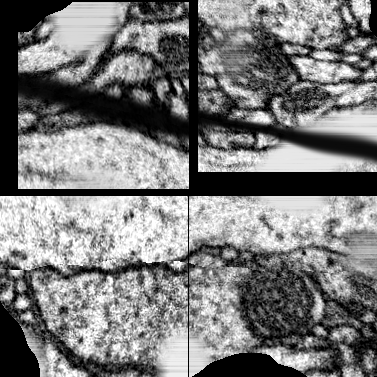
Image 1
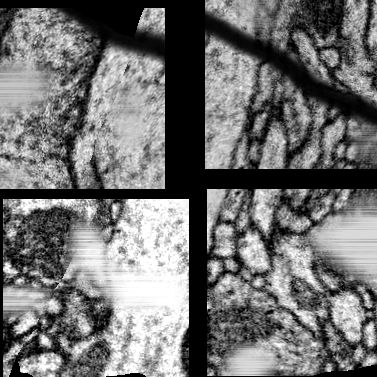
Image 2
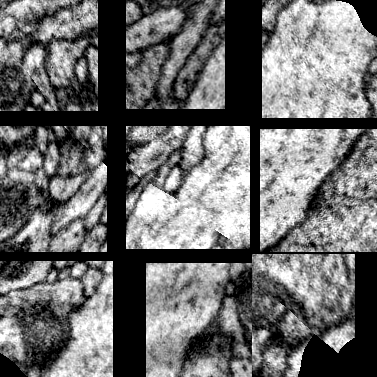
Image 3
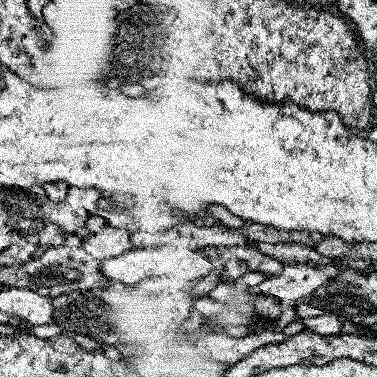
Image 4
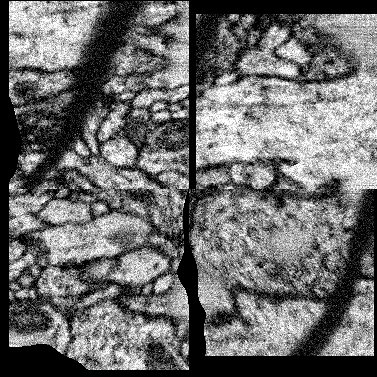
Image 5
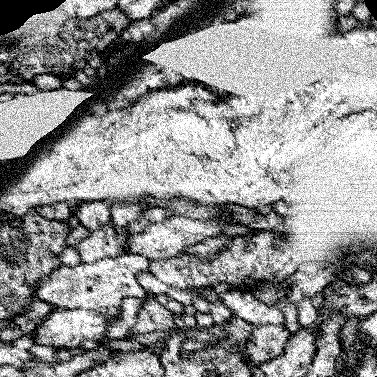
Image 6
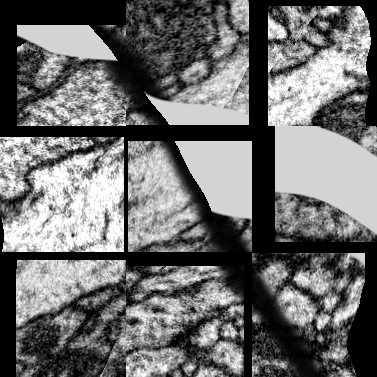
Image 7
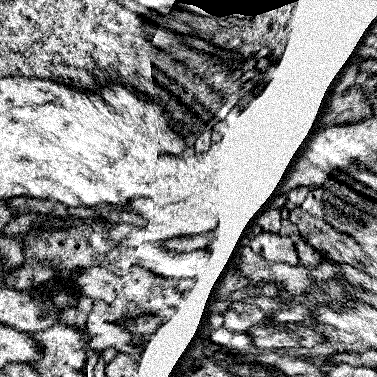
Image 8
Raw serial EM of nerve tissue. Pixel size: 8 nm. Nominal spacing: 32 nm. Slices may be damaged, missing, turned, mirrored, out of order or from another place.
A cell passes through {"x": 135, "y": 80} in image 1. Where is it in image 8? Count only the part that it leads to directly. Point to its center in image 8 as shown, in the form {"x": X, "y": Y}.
{"x": 123, "y": 373}

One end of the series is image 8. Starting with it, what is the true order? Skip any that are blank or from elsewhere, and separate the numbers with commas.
8, 7, 6, 5, 2, 3, 4, 1

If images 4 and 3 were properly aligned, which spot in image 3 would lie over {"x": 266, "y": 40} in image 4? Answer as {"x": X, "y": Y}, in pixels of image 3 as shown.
{"x": 356, "y": 210}

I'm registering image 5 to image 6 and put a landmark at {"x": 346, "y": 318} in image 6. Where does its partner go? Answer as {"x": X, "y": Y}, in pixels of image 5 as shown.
{"x": 59, "y": 173}

